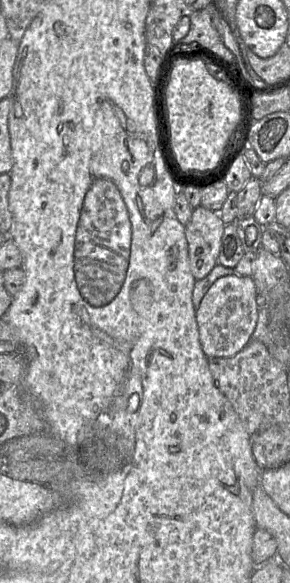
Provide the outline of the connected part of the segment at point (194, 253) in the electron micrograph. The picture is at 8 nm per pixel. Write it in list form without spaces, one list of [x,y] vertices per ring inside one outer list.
[[[202,206],[193,208],[192,216],[185,226],[185,236],[188,244],[189,267],[196,280],[206,277],[218,263],[225,224],[219,212],[213,212]]]

